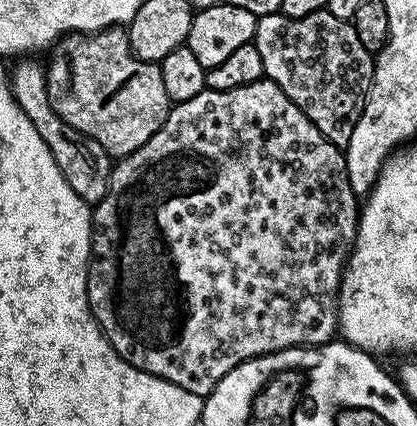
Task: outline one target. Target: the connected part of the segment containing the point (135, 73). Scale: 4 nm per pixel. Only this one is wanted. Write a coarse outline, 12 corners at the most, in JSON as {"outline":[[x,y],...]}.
{"outline":[[120,27],[65,34],[49,105],[110,158],[169,117],[160,63]]}

